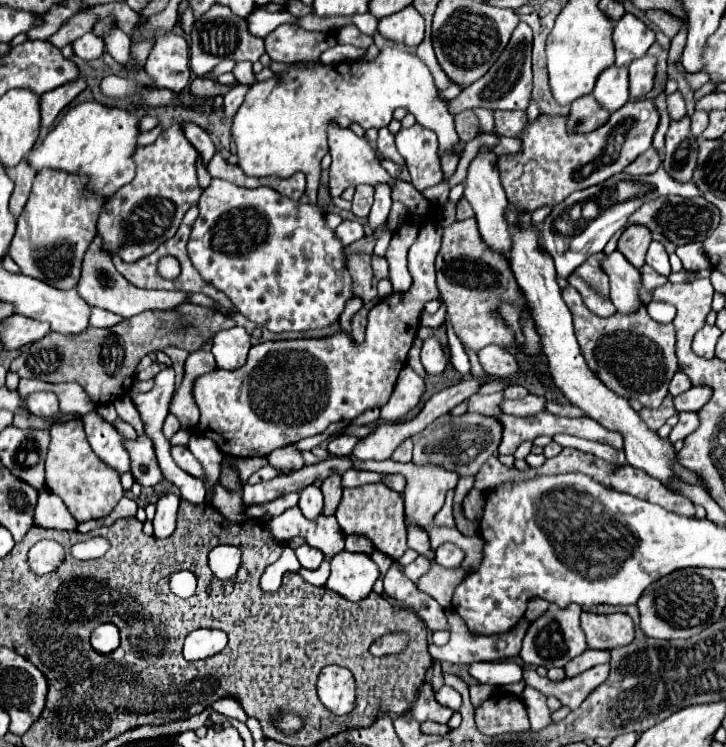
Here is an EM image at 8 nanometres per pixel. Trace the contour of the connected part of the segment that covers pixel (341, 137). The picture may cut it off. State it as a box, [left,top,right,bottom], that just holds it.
[328,124,394,196]

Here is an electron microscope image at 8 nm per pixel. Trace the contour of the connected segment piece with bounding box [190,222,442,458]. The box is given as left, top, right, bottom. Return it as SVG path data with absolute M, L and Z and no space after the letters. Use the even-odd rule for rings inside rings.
M426 222L420 228L416 242L408 250L408 268L413 278L412 288L404 294L394 292L388 298L382 298L368 314L366 342L354 344L344 332L338 332L330 338L320 340L278 340L262 342L250 348L248 360L238 370L212 370L196 378L192 396L200 410L198 424L190 430L194 436L204 436L214 440L218 450L224 456L236 458L266 458L276 448L296 444L302 438L324 432L332 422L354 420L368 408L384 406L390 396L400 370L406 364L406 354L418 330L418 316L428 300L440 296L436 288L436 270L434 260L440 250L442 226L438 222Z

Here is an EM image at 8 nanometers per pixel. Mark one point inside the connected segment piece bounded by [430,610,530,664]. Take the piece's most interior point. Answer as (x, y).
(464, 648)

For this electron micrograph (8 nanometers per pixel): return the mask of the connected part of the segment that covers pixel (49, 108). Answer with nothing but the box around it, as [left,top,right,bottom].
[40,78,88,126]

